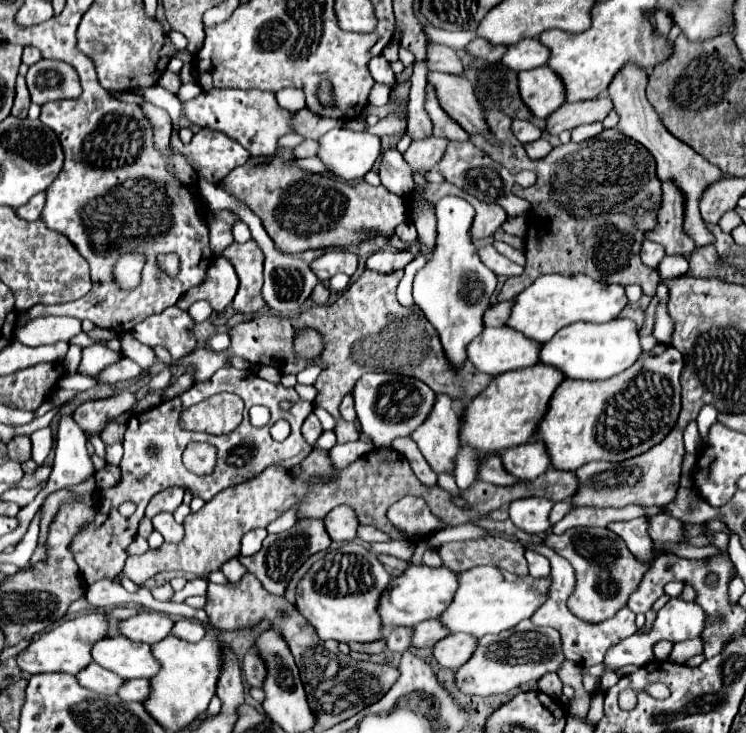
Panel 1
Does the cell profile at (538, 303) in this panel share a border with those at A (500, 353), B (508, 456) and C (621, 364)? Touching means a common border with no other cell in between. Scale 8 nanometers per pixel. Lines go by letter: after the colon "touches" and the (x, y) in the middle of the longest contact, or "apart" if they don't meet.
A: touches (523, 334)
B: apart
C: touches (577, 322)

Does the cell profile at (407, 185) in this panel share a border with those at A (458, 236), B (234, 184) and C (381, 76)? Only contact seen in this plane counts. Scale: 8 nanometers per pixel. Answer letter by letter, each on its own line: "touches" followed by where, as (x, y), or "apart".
A: apart
B: touches (392, 192)
C: apart

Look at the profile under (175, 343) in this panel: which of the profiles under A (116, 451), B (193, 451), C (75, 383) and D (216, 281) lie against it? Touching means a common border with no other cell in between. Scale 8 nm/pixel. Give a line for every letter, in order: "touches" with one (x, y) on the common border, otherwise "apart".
A: apart
B: apart
C: apart
D: touches (181, 308)

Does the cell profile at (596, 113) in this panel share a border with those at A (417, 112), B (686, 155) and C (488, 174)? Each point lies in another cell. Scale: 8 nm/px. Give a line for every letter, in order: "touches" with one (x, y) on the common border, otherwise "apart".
A: apart
B: touches (611, 99)
C: apart

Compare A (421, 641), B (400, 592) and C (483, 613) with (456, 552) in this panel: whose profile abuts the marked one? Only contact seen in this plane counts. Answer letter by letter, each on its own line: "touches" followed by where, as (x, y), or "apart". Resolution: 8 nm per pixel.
A: apart
B: touches (449, 568)
C: touches (493, 566)

